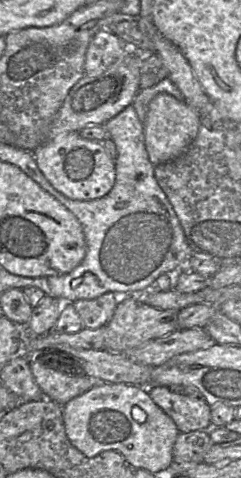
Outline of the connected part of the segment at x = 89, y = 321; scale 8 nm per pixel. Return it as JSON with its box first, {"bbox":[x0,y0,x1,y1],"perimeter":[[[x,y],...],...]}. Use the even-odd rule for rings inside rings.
{"bbox":[73,293,128,329],"perimeter":[[[105,293],[92,300],[75,301],[73,303],[73,307],[75,308],[75,310],[77,311],[78,315],[81,318],[83,328],[97,329],[105,326],[114,315],[116,306],[118,305],[121,295],[128,295],[128,294]]]}

